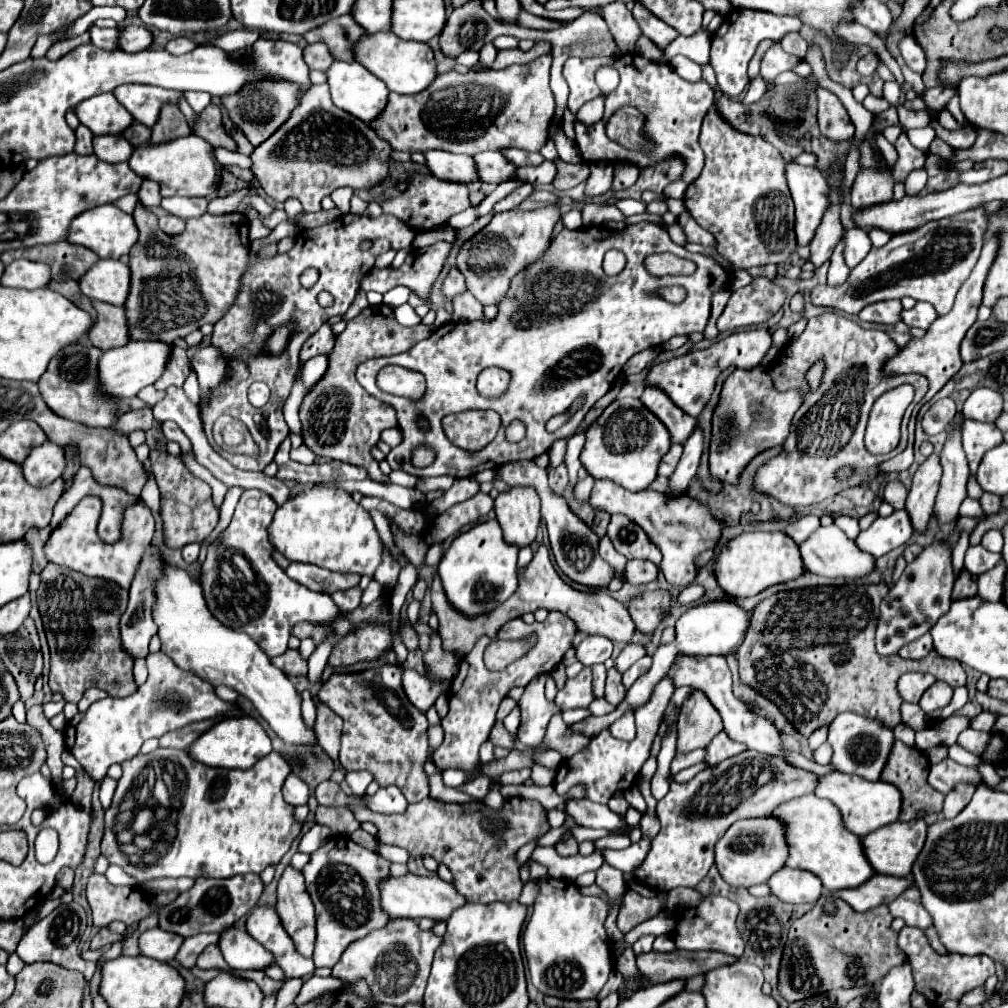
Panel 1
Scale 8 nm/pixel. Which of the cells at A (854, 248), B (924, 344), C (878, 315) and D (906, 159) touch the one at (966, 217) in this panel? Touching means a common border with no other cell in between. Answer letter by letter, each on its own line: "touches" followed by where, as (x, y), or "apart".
A: touches (862, 258)
B: touches (966, 280)
C: touches (877, 301)
D: apart

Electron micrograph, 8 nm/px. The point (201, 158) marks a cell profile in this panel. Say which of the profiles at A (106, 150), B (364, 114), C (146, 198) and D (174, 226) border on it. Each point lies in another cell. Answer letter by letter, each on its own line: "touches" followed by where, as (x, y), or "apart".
A: touches (132, 154)
B: apart
C: touches (158, 183)
D: apart

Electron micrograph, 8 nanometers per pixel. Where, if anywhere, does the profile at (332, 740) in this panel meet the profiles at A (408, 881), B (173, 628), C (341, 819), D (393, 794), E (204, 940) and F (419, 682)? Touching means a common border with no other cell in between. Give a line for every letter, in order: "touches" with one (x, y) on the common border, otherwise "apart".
A: apart
B: touches (315, 734)
C: apart
D: apart
E: apart
F: apart

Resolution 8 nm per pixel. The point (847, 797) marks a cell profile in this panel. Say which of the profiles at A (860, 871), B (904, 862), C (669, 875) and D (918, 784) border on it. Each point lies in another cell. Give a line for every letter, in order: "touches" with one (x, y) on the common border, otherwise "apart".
A: touches (840, 813)
B: touches (880, 827)
C: touches (817, 785)
D: touches (900, 793)

